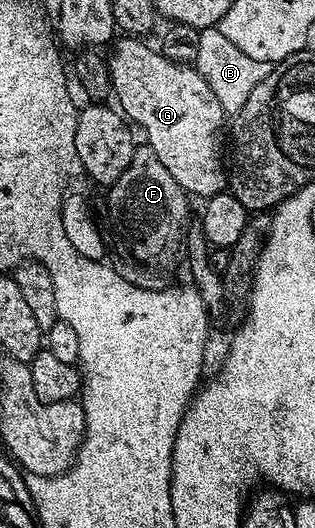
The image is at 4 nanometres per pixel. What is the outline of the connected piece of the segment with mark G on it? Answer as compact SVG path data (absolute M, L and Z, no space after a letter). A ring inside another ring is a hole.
M138 37L119 38L110 49L108 62L110 80L114 86L113 98L118 98L117 106L131 124L139 123L142 126L142 131L146 134L145 142L156 153L156 157L160 157L164 169L168 169L168 173L176 177L176 185L180 185L190 197L211 197L225 192L228 187L228 167L227 164L226 167L222 164L222 147L218 144L224 112L220 109L220 101L216 101L216 93L212 93L208 81L204 81L197 66L176 64L162 55L161 50L154 48L153 51L146 41Z

